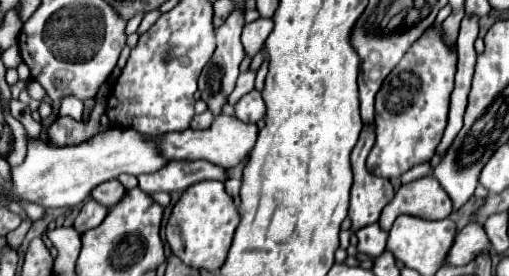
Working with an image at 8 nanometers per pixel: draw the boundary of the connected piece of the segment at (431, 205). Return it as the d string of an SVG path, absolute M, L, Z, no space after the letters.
M427 175L407 185L401 185L393 201L385 205L385 209L381 211L379 227L383 231L389 231L399 215L413 215L419 219L437 221L437 219L447 219L449 213L451 213L449 195L441 189L435 177Z

